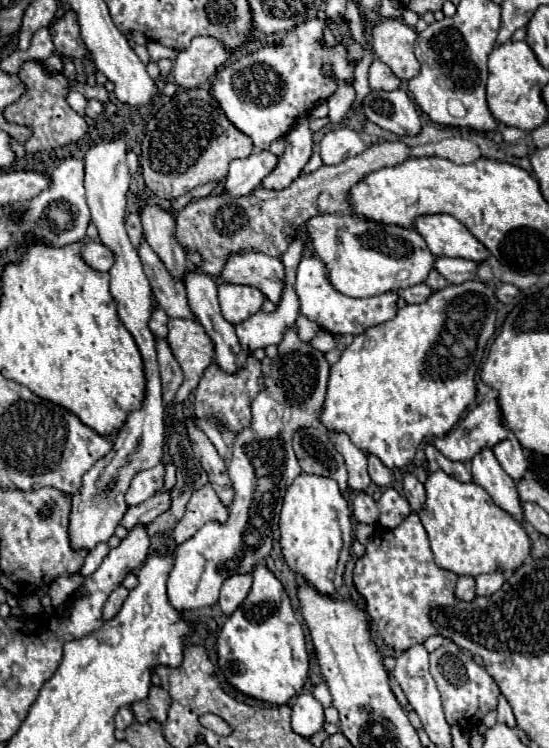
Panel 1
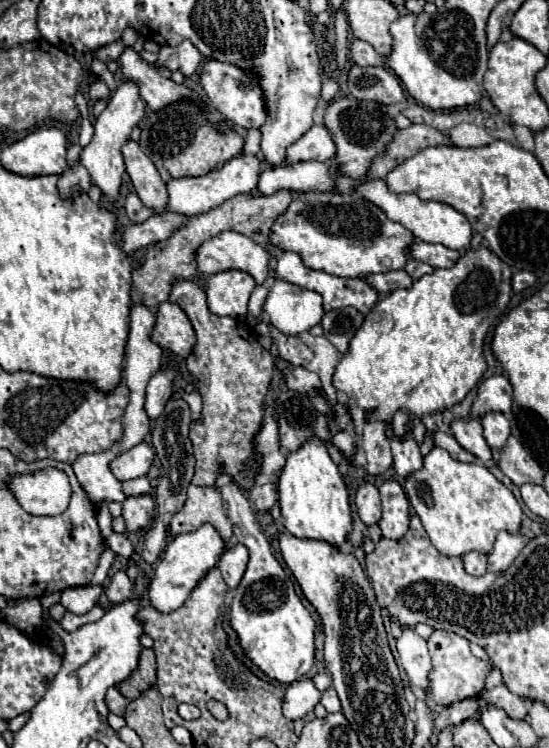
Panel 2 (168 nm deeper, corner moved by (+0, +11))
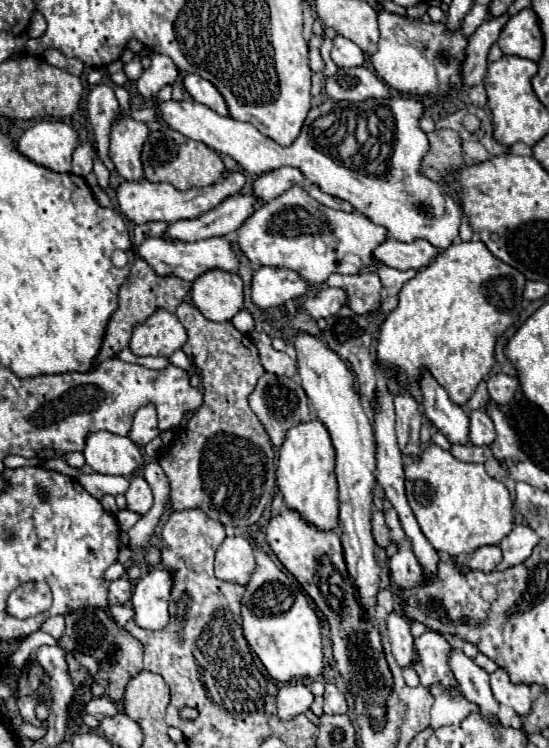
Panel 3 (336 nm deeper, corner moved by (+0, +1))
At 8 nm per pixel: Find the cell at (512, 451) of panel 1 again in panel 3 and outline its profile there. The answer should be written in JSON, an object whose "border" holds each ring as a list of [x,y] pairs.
{"border":[[[471,411],[469,415],[471,419],[471,429],[469,429],[469,439],[473,445],[483,447],[483,445],[491,445],[497,437],[493,419],[489,417],[487,411]]]}

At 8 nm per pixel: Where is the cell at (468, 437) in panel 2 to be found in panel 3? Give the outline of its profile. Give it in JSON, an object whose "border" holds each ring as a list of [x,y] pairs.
{"border":[[[425,375],[421,381],[423,407],[427,419],[437,425],[437,429],[451,441],[459,445],[469,445],[469,417],[455,405],[431,375]]]}

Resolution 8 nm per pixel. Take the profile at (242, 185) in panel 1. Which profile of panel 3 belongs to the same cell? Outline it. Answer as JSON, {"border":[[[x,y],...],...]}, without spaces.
{"border":[[[233,171],[229,173],[225,179],[209,185],[209,187],[193,187],[187,191],[181,191],[177,187],[173,187],[171,183],[151,183],[151,181],[139,181],[139,183],[131,183],[131,181],[123,181],[117,187],[117,199],[119,199],[119,207],[125,213],[127,219],[131,219],[133,223],[149,223],[149,221],[165,221],[165,223],[173,223],[173,221],[181,221],[181,219],[197,219],[199,215],[205,215],[207,211],[215,209],[219,203],[223,203],[227,197],[243,191],[247,179],[243,173]]]}

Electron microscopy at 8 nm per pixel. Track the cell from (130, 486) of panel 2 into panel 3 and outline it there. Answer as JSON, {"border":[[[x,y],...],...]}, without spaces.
{"border":[[[81,473],[77,477],[77,481],[83,485],[83,489],[87,489],[87,493],[91,493],[95,499],[101,499],[103,495],[124,495],[128,490],[130,482],[127,478],[113,475],[85,475]]]}

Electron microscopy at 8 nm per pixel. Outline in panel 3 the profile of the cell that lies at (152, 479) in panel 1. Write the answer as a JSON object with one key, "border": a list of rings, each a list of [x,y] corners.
{"border":[[[99,431],[87,437],[85,461],[95,473],[133,477],[145,465],[143,451],[129,437]]]}

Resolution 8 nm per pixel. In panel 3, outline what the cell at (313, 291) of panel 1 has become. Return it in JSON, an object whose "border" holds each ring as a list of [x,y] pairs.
{"border":[[[259,267],[259,271],[253,277],[251,299],[257,307],[271,309],[305,295],[309,287],[311,283],[291,269]]]}

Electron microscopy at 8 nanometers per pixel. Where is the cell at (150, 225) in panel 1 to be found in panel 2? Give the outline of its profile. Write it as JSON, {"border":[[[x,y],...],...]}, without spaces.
{"border":[[[127,139],[127,143],[123,145],[121,151],[123,151],[123,159],[125,159],[127,173],[131,177],[131,183],[135,187],[139,199],[143,201],[143,205],[153,209],[155,213],[165,211],[165,207],[167,207],[165,181],[159,177],[155,165],[143,153],[141,145],[133,139]]]}

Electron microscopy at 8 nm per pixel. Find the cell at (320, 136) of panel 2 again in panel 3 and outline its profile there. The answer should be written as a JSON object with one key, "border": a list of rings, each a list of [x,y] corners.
{"border":[[[279,167],[279,169],[269,171],[269,173],[261,175],[259,179],[255,179],[251,183],[251,191],[267,201],[271,197],[277,197],[277,195],[285,193],[287,189],[291,189],[295,185],[301,185],[303,181],[305,181],[305,175],[299,169]]]}

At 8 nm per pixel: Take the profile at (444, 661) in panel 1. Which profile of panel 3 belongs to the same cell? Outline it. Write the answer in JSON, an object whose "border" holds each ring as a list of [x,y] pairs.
{"border":[[[427,631],[421,637],[415,639],[415,647],[419,651],[419,663],[415,665],[415,671],[421,679],[421,685],[431,689],[433,685],[441,685],[441,689],[459,691],[459,681],[453,677],[449,657],[451,657],[451,643],[435,633]]]}

